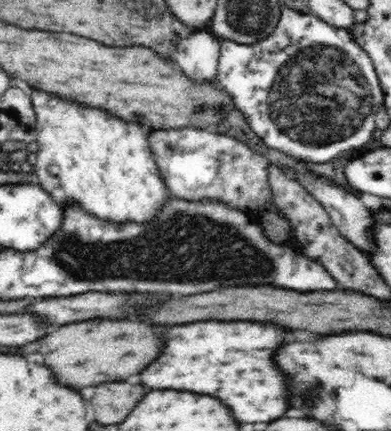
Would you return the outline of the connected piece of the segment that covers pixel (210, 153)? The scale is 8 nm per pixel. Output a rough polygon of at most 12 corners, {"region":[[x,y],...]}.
{"region":[[213,129],[148,130],[169,196],[275,206],[269,160]]}

